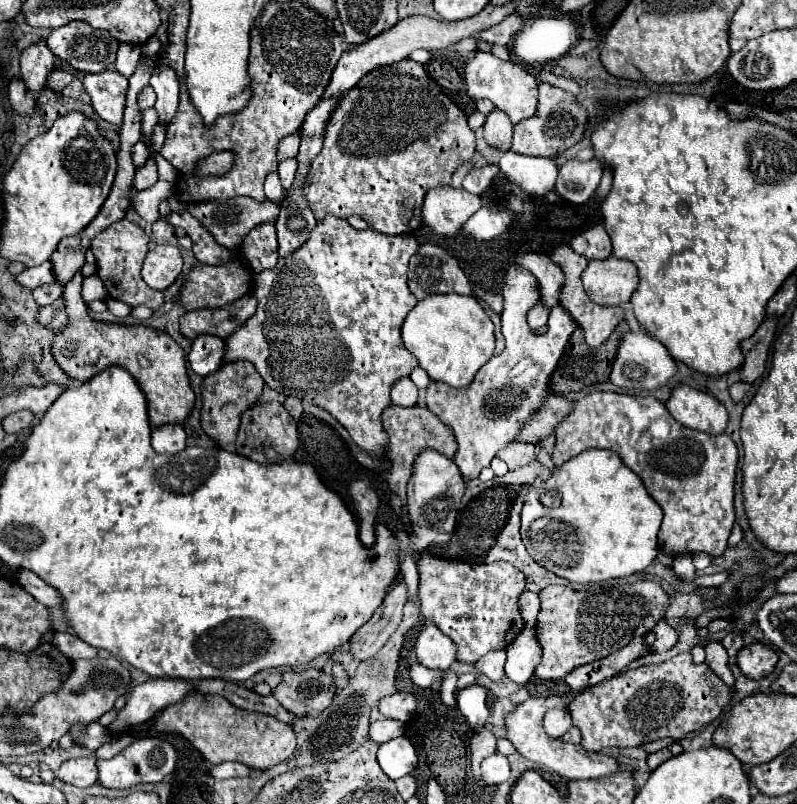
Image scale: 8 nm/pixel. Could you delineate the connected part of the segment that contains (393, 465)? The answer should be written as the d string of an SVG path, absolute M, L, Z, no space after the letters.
M391 405L383 413L383 425L385 425L385 431L389 433L389 447L387 447L389 467L387 465L383 467L385 471L381 471L379 479L385 479L389 483L389 489L399 497L403 497L405 501L405 485L411 477L411 465L417 453L421 453L421 449L425 447L431 447L431 449L437 449L439 453L445 453L447 457L453 457L453 437L449 437L449 429L441 425L439 417L433 417L429 409L421 409L421 407L405 409L405 407Z

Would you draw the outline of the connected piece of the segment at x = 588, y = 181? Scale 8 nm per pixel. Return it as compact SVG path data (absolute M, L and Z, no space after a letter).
M569 159L559 169L555 191L565 201L583 205L585 201L589 201L593 197L597 185L601 181L601 175L603 175L603 167L595 159L585 161L585 163Z

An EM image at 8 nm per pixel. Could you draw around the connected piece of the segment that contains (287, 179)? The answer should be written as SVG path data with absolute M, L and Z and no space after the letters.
M291 157L291 159L285 159L285 161L279 163L279 177L281 177L281 183L283 183L285 189L291 187L295 173L297 173L297 167L299 167L297 157Z

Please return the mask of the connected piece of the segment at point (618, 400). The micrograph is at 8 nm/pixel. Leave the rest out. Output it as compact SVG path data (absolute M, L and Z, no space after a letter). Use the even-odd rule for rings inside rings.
M595 391L575 403L573 413L557 427L555 439L555 467L561 467L585 449L599 447L615 451L643 479L647 491L659 501L665 513L659 531L659 545L665 553L679 555L713 547L713 555L717 557L725 551L735 521L733 501L739 461L737 447L725 433L709 435L693 431L691 441L691 429L677 423L659 399L651 395L635 397ZM659 417L669 425L669 433L663 439L651 433L651 425Z

